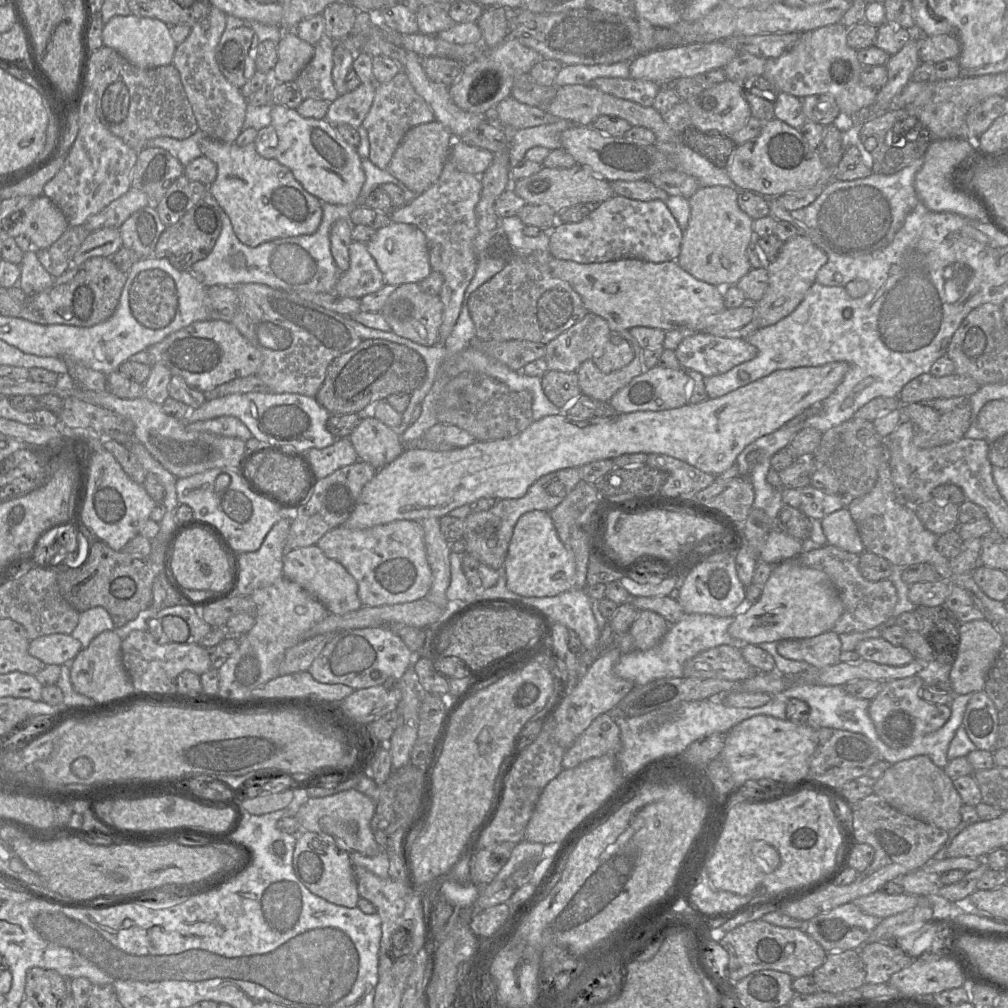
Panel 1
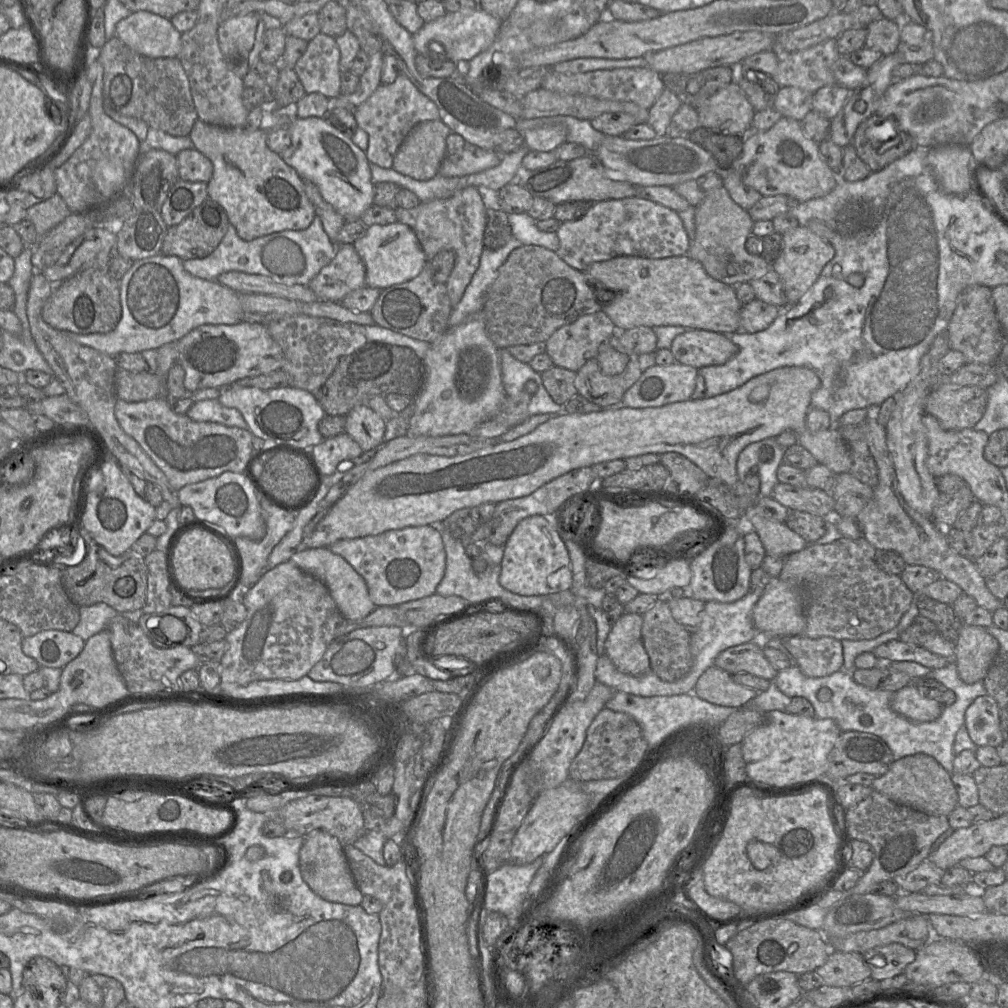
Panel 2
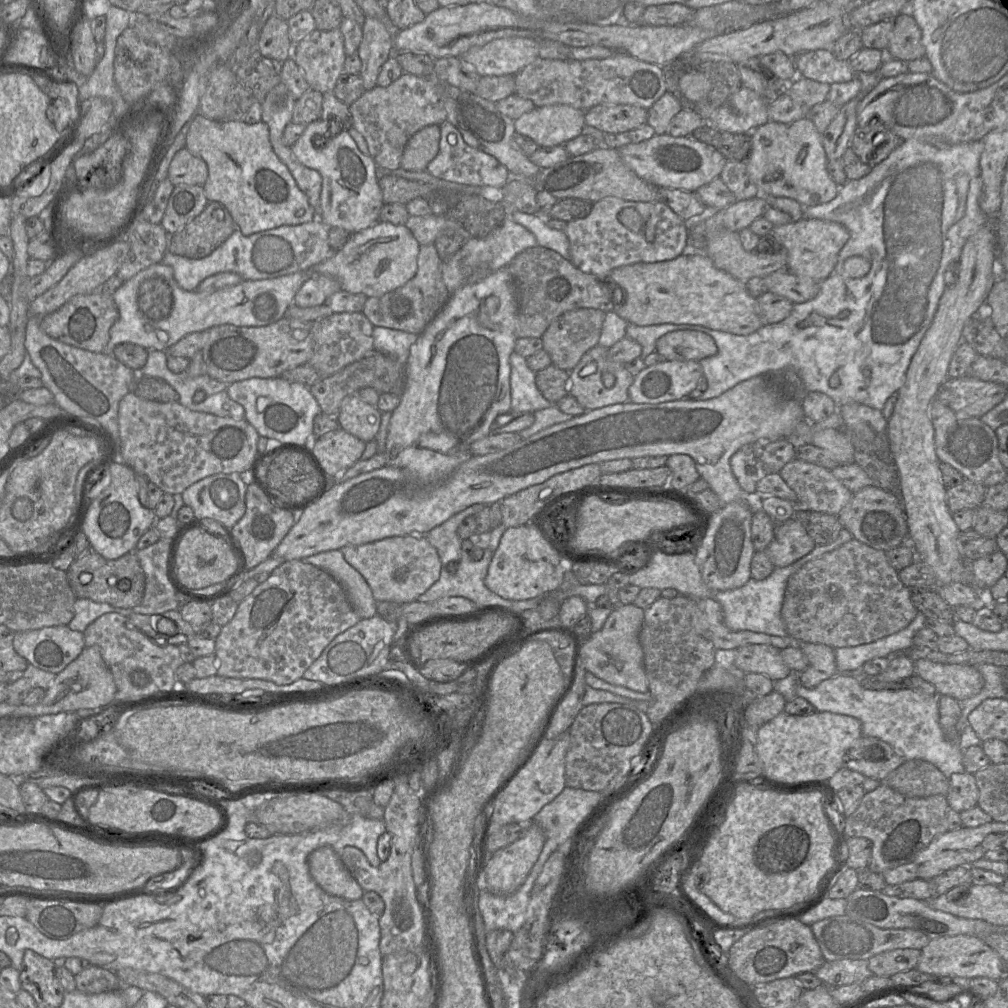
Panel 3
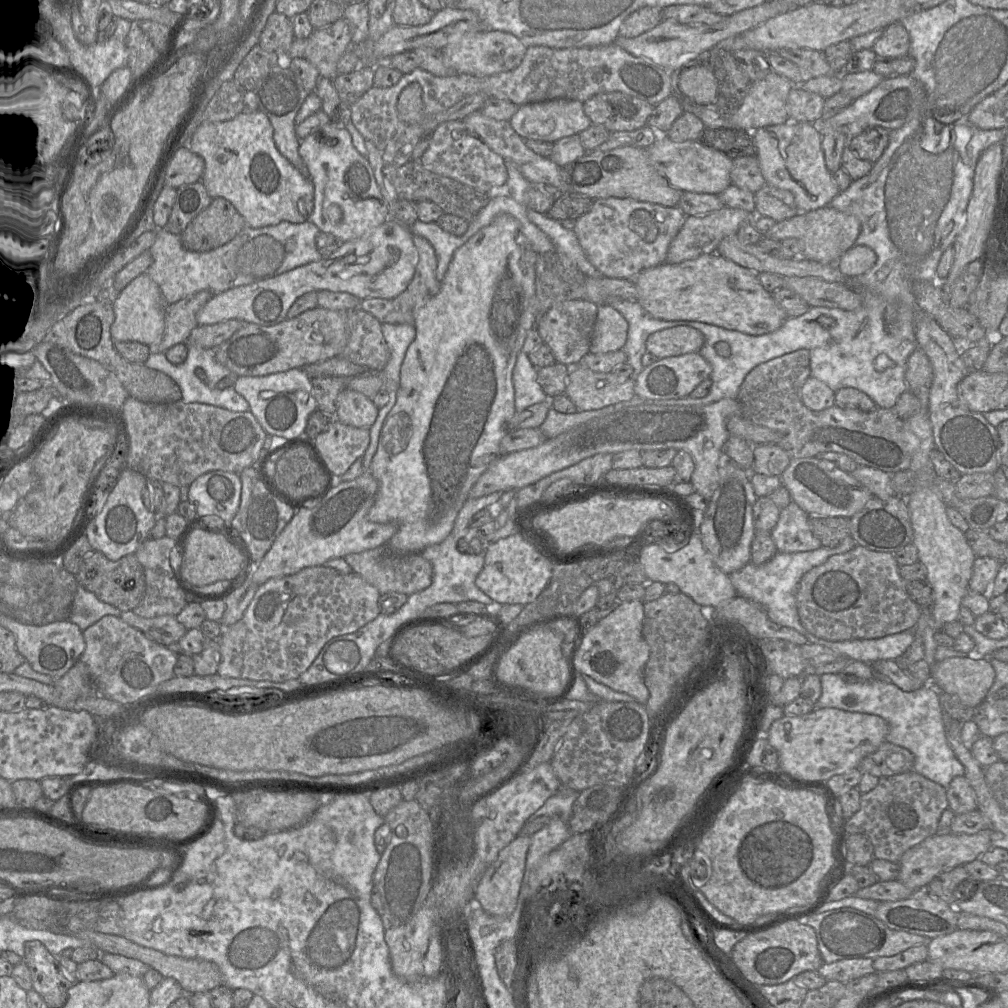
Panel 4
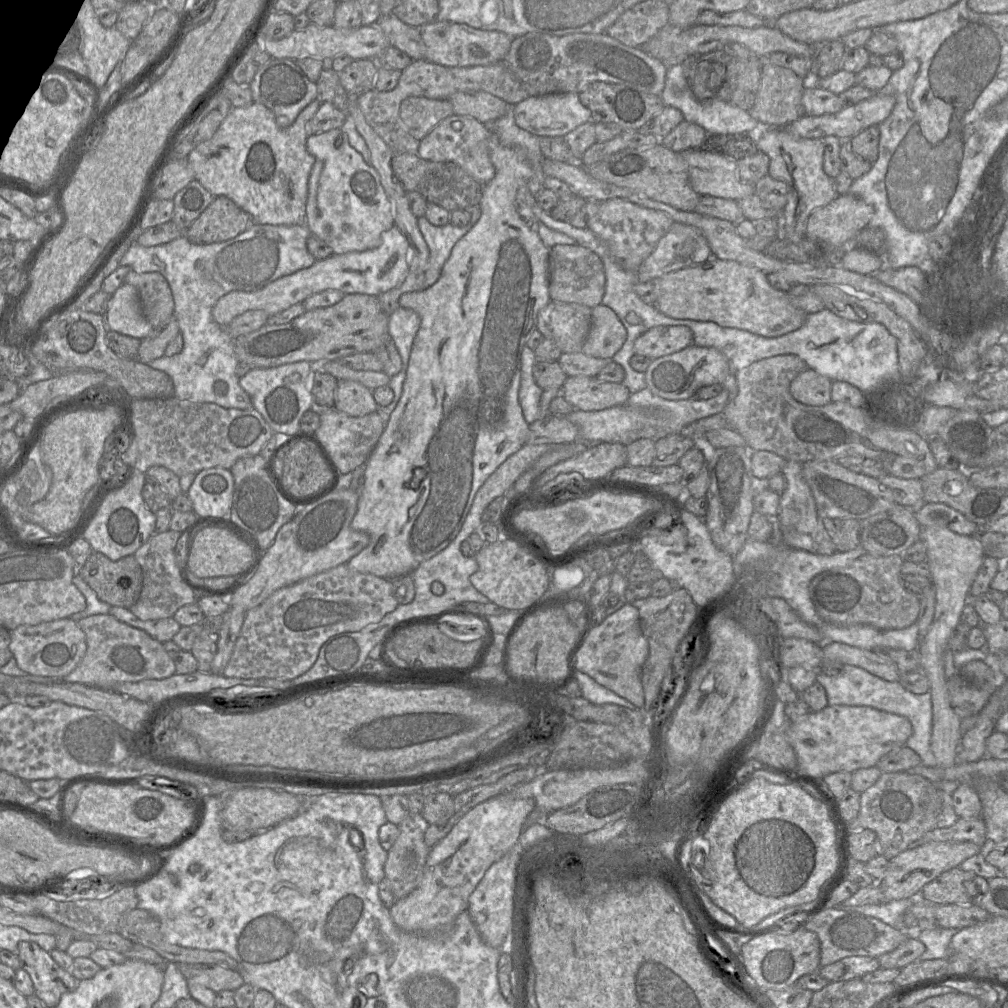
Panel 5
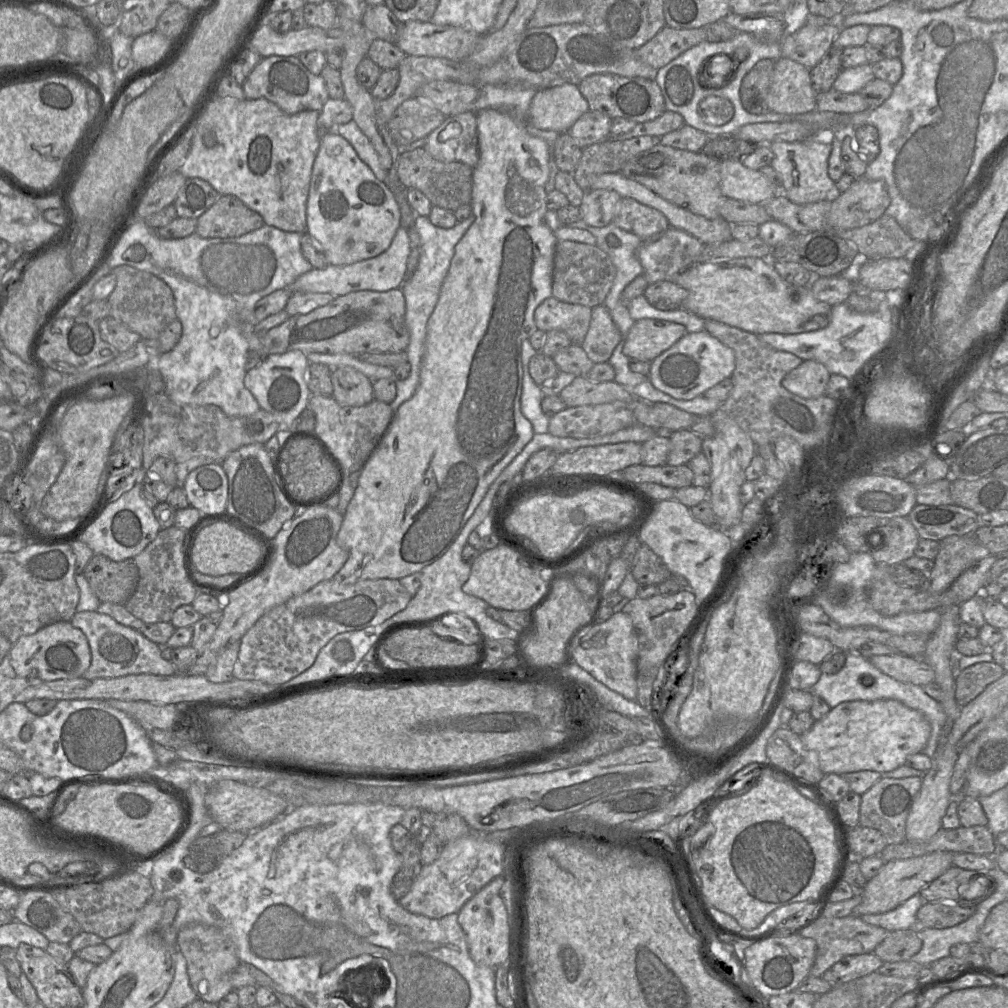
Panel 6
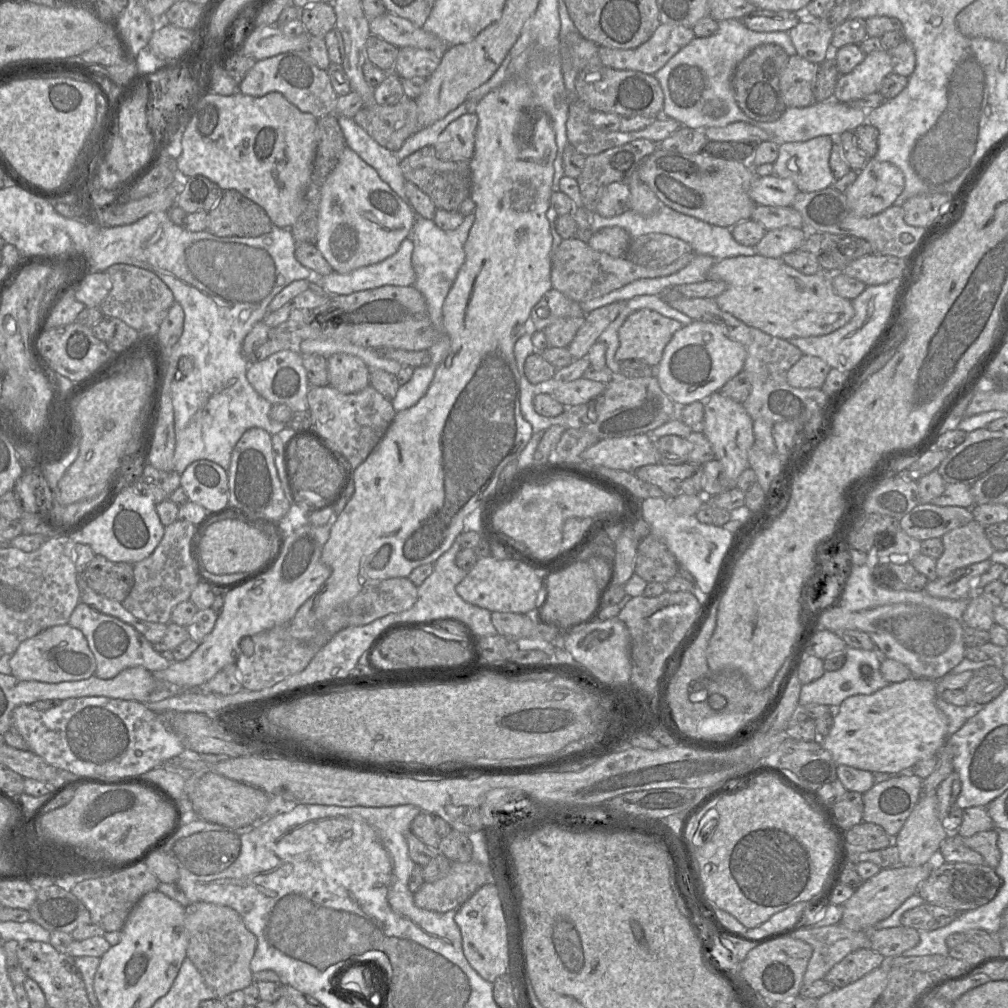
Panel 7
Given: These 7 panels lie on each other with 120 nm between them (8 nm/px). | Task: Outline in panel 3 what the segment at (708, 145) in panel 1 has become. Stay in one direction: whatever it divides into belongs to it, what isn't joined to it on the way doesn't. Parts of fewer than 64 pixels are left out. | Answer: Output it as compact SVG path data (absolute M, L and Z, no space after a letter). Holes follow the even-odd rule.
M709 123L695 130L691 136L716 148L727 161L747 161L752 150L751 133L718 131Z

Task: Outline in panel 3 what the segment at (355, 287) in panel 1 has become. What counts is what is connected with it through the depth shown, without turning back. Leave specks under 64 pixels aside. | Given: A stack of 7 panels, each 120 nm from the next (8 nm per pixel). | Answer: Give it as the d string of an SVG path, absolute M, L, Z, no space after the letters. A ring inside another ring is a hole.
M313 275L302 284L294 296L293 304L301 308L322 305L329 296L338 291L341 291L341 285L335 278Z

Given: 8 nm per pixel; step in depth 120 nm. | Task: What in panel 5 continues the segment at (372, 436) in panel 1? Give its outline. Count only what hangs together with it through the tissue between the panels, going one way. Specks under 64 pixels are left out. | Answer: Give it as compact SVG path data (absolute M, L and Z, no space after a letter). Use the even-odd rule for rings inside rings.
M338 380L334 408L353 417L361 417L377 411L379 406L372 396L372 390L359 382Z

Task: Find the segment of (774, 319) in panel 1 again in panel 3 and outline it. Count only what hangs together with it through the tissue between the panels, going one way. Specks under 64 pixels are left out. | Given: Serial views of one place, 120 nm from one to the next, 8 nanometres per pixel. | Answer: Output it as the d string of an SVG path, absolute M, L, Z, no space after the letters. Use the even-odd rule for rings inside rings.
M806 217L797 222L774 226L769 233L786 250L786 269L798 276L815 281L823 281L834 272L838 255L850 237L848 229L840 223Z

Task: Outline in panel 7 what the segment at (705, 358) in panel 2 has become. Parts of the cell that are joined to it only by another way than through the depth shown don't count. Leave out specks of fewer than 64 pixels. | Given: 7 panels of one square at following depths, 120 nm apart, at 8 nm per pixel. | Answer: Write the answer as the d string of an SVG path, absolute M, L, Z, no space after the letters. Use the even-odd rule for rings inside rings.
M644 308L635 311L618 331L616 360L640 359L656 368L662 360L665 347L682 327L677 320L654 310Z

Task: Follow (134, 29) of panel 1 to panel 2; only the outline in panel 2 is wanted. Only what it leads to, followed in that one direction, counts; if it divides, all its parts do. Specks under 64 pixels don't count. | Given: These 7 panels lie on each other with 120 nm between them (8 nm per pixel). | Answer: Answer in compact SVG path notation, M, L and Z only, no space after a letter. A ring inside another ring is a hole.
M135 11L120 20L115 29L115 36L133 51L149 58L177 57L181 49L180 33L170 19L149 11Z

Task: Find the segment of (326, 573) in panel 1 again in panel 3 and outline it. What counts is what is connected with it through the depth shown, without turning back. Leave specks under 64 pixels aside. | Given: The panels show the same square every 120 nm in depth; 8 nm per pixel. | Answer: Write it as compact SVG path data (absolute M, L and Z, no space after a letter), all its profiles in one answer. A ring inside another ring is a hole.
M340 549L320 552L301 559L331 574L344 588L361 619L376 615L377 601L363 576L346 562Z

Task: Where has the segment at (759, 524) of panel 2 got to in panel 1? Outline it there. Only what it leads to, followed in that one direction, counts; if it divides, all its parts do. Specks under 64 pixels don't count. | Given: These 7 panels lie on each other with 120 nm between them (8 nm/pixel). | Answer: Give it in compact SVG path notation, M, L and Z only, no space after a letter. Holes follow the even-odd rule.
M772 529L765 540L759 560L774 566L802 552L802 541L780 529Z

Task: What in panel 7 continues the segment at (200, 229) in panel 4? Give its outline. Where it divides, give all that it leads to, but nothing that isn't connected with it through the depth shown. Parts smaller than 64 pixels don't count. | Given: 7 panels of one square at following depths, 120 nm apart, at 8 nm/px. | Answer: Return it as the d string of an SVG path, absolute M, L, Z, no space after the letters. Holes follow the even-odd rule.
M224 190L216 205L208 212L208 232L218 237L257 237L274 228L265 210L236 190Z

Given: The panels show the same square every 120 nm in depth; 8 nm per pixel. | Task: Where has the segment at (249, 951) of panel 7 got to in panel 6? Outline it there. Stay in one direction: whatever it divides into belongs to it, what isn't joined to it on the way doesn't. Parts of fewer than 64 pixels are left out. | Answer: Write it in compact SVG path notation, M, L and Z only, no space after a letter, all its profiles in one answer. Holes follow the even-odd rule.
M199 923L187 925L178 931L177 945L186 959L190 984L199 999L217 1004L234 990L230 975L241 962L236 946L220 928Z

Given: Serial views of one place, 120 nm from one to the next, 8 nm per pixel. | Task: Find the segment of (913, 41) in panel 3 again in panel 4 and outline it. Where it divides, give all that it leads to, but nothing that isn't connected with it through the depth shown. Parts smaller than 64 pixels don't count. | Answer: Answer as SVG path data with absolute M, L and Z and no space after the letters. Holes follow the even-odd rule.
M896 22L883 30L881 37L871 50L876 53L877 57L896 59L909 55L909 49L909 33L901 22Z

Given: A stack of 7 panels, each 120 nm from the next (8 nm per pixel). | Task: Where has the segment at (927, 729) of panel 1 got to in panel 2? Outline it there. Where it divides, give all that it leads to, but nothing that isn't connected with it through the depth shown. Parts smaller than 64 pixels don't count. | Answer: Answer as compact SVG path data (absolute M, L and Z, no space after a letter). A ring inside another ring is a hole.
M910 683L894 692L891 708L899 715L913 722L931 722L940 717L943 705L918 693L917 687Z

